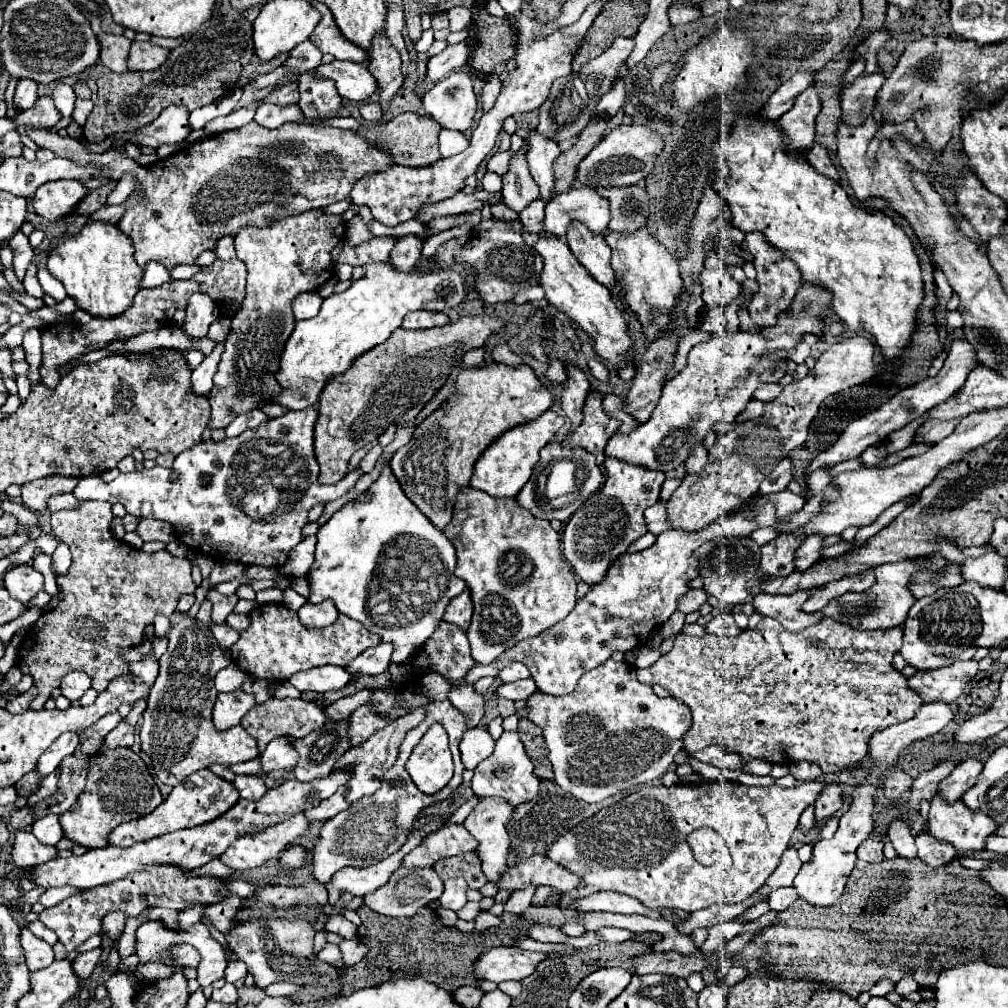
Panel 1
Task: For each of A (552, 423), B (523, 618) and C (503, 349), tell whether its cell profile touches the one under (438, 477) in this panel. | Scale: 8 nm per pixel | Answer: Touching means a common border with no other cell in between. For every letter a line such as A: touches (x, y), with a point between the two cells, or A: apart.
A: touches (499, 436)
B: touches (453, 505)
C: touches (507, 364)

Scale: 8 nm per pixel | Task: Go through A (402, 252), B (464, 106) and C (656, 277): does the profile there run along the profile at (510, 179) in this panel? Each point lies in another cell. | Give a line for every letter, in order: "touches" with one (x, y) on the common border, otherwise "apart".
A: apart
B: apart
C: apart

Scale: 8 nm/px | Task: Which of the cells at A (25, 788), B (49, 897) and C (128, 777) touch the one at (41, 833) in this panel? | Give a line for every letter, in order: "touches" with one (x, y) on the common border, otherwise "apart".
A: apart
B: apart
C: touches (61, 825)

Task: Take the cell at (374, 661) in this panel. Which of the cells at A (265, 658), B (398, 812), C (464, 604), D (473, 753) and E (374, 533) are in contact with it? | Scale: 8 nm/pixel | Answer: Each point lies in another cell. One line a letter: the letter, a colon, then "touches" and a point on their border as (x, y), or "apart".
A: touches (362, 652)
B: apart
C: apart
D: apart
E: touches (394, 648)

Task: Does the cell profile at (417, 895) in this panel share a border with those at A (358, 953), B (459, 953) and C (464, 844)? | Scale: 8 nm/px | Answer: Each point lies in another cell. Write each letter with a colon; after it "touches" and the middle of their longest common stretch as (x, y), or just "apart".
A: apart
B: touches (394, 916)
C: touches (416, 867)

